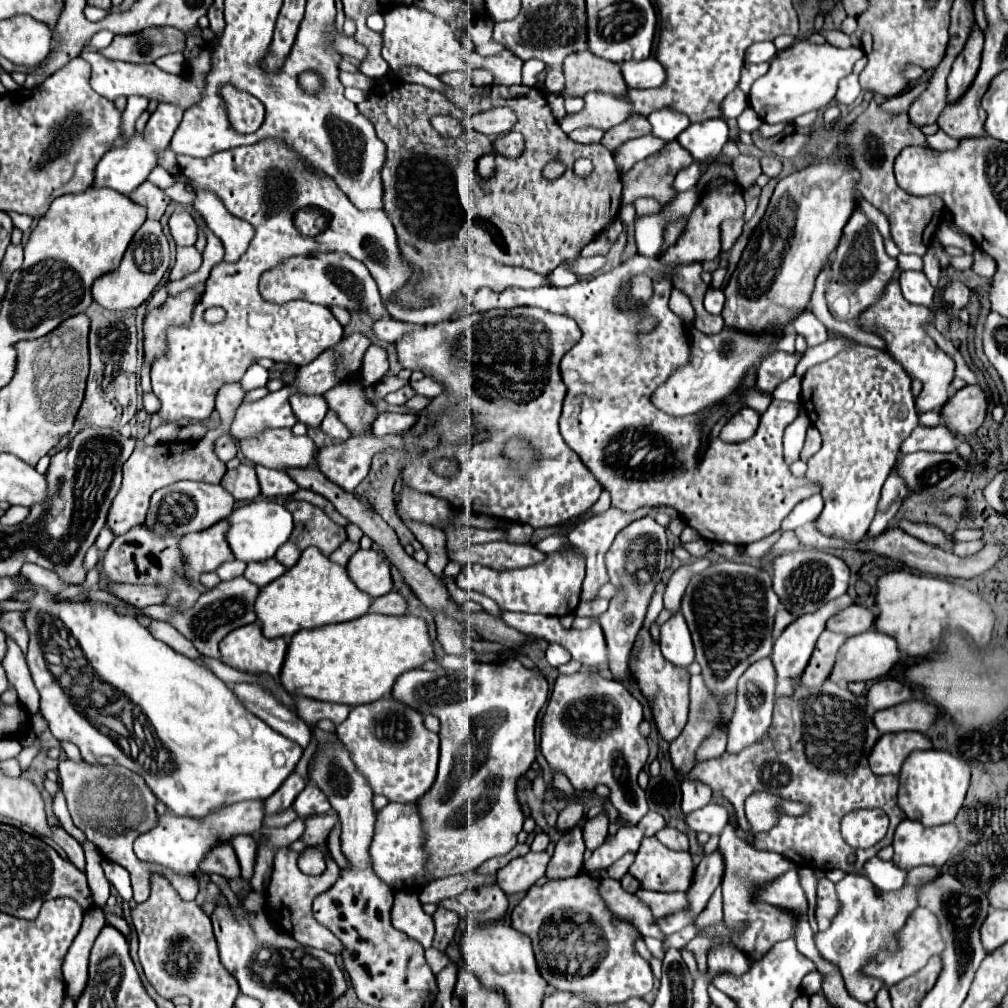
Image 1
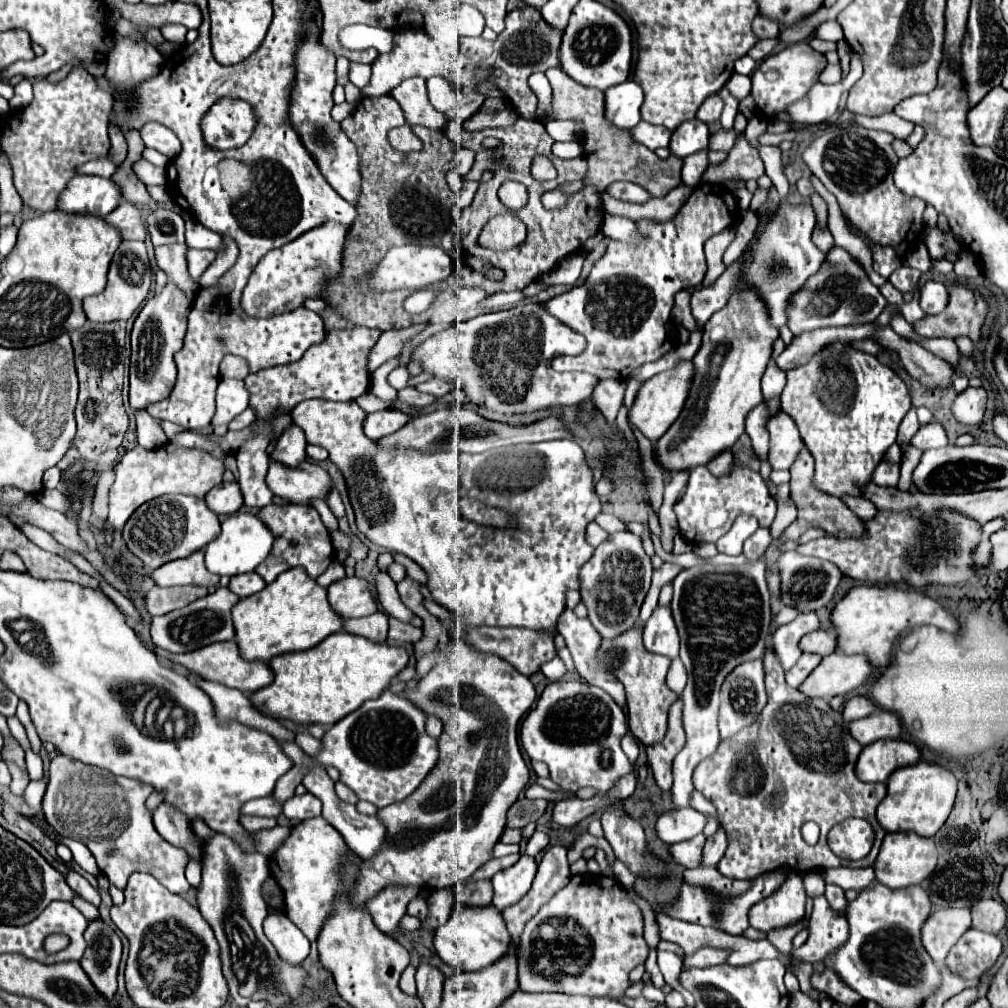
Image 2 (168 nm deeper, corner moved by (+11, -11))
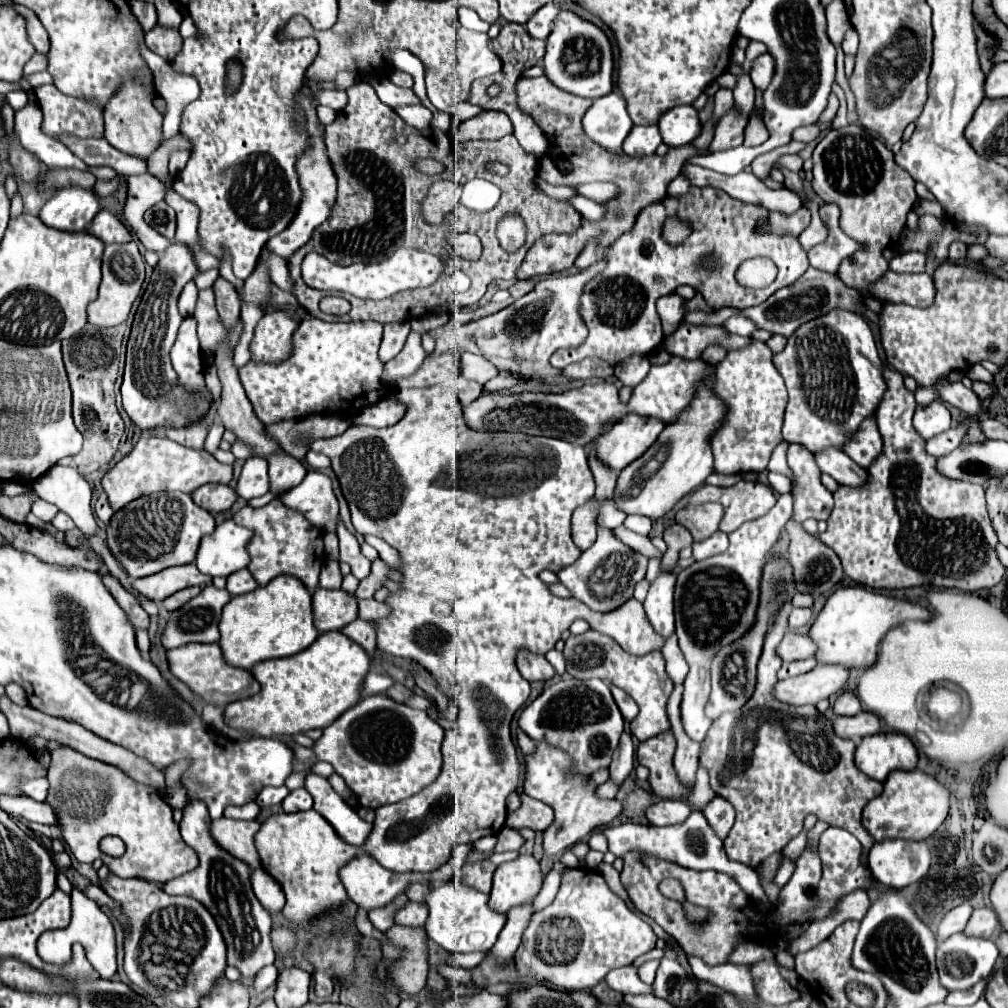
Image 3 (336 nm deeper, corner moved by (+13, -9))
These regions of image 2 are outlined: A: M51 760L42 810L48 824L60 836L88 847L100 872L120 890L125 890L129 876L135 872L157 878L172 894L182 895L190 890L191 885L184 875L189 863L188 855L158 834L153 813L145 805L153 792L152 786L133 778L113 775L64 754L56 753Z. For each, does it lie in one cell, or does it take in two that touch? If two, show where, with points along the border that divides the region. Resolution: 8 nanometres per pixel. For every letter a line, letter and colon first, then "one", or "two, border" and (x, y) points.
A: one

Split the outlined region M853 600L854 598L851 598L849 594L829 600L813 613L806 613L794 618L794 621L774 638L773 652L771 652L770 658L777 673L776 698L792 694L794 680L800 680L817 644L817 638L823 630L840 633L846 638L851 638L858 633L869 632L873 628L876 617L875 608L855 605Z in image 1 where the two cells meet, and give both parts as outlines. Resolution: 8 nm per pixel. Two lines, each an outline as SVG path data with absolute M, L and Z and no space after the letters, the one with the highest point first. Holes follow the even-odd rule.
M849 594L829 600L813 613L806 613L794 618L794 621L789 623L785 630L774 638L773 652L771 652L770 658L777 673L776 698L792 694L794 680L800 680L817 644L817 638L824 630L824 624L828 618L834 617L835 614L853 605L853 600L854 598L851 598Z
M851 605L843 609L834 617L828 618L824 630L843 634L846 638L854 637L858 633L869 632L875 622L876 610L860 605Z

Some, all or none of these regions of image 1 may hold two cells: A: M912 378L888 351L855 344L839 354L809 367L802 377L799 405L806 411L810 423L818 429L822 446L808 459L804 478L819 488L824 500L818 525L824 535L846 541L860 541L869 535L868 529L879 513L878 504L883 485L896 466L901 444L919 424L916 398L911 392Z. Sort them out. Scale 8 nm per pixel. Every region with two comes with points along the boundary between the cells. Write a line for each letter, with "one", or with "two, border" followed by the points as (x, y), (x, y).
A: one

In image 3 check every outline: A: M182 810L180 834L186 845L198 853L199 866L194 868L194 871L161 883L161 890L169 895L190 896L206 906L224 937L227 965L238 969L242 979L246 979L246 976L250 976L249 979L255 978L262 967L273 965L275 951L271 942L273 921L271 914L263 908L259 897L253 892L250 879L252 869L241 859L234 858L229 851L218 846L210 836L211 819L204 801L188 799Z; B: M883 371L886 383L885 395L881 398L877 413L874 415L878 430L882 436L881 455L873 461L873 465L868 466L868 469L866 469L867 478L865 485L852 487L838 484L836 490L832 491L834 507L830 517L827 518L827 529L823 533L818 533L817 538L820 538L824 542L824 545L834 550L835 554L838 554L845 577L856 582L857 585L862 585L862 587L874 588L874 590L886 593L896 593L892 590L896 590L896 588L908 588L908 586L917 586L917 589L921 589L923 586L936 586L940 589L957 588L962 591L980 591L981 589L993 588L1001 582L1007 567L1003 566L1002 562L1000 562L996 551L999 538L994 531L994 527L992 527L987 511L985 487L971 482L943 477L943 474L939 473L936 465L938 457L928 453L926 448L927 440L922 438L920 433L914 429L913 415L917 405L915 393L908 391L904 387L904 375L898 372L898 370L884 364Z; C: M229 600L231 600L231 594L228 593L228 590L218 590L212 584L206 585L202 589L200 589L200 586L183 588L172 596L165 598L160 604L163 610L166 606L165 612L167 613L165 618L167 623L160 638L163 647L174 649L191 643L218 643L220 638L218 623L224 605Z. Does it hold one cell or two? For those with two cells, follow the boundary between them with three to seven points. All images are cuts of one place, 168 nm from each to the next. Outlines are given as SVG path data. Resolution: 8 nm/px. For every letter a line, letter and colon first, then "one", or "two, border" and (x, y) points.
A: one
B: one
C: two, border (201, 589), (194, 597), (179, 607), (166, 612)

